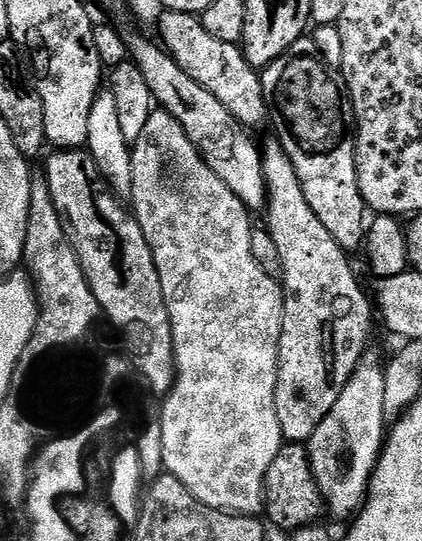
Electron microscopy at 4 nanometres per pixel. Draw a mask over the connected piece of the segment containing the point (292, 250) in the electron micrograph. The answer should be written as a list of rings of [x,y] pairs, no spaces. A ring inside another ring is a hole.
[[[275,139],[263,142],[262,156],[264,181],[268,185],[266,228],[274,239],[274,247],[278,247],[283,269],[280,282],[284,290],[284,314],[276,388],[278,427],[282,427],[285,442],[307,443],[314,435],[318,423],[322,423],[322,419],[330,415],[330,407],[338,403],[338,395],[342,395],[350,375],[354,375],[354,371],[369,352],[368,340],[372,337],[374,311],[370,306],[369,296],[367,299],[352,269],[349,254],[342,247],[338,247],[334,239],[330,239],[326,227],[322,227],[322,223],[318,223],[318,219],[313,217],[310,203],[306,203],[306,195],[302,195],[302,183],[294,171],[294,163],[290,163],[280,142]]]

